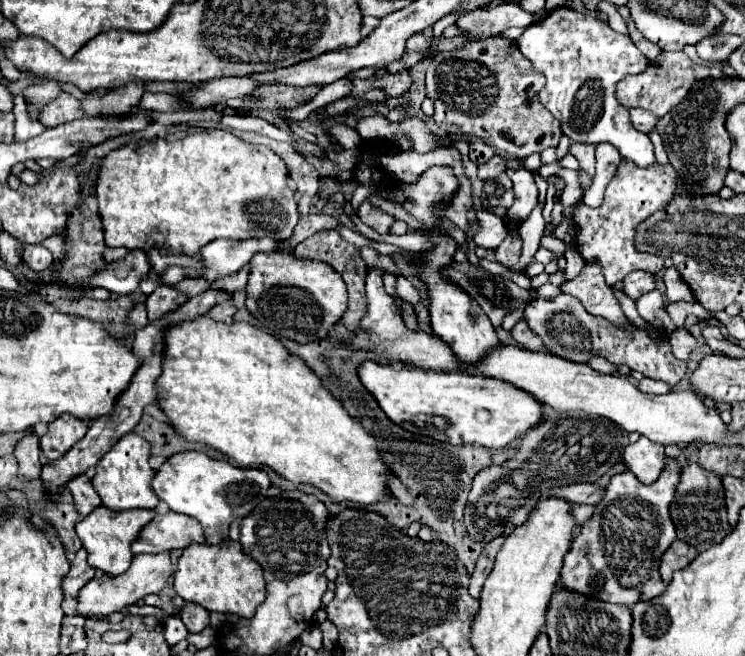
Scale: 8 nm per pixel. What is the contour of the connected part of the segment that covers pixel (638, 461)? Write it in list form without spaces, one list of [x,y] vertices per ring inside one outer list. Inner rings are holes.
[[[640,437],[634,445],[624,447],[622,463],[644,485],[654,483],[664,469],[664,447],[650,443],[646,437]]]

